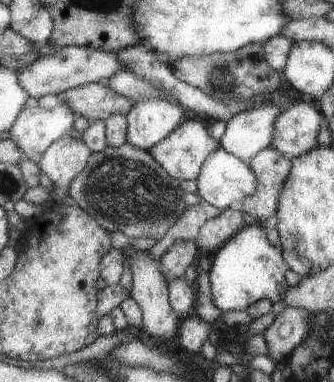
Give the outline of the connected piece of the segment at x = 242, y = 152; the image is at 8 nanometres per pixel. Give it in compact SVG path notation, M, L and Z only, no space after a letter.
M273 104L233 116L226 122L221 148L241 160L250 161L260 150L272 146L275 120L279 114L279 108Z

